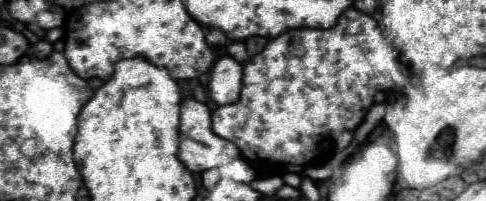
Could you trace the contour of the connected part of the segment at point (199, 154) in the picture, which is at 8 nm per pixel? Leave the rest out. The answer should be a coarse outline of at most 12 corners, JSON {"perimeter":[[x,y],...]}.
{"perimeter":[[182,102],[178,158],[194,174],[244,158],[210,108]]}

